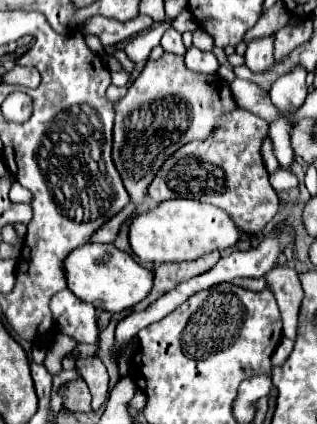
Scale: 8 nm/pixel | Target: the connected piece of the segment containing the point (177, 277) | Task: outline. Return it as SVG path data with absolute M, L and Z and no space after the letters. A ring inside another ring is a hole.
M211 252L211 254L207 254L207 256L203 256L203 258L199 258L199 260L193 260L193 262L169 262L169 264L159 264L157 268L155 268L155 284L153 284L153 290L151 290L151 294L143 300L143 302L139 302L135 308L133 308L133 312L141 312L141 310L145 310L149 304L153 304L159 296L163 296L165 292L169 292L169 290L173 290L177 284L181 284L183 280L189 280L189 278L193 278L193 276L197 276L197 274L203 274L203 272L207 272L207 270L211 270L215 264L217 264L217 260L219 260L221 256L219 256L219 252Z

